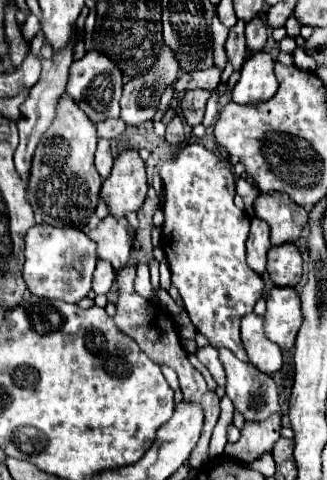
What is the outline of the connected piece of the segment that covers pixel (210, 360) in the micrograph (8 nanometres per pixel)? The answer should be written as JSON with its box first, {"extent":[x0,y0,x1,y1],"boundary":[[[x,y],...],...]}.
{"extent":[196,345,226,387],"boundary":[[[206,345],[206,347],[200,347],[196,351],[196,357],[200,359],[200,363],[206,365],[206,369],[210,371],[210,375],[214,377],[214,381],[224,387],[226,385],[226,375],[224,375],[224,369],[222,369],[222,363],[218,361],[218,349],[214,349],[212,345]]]}

